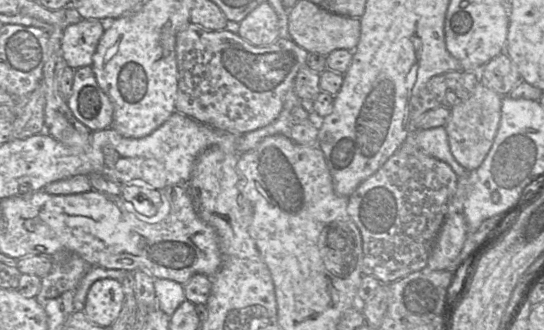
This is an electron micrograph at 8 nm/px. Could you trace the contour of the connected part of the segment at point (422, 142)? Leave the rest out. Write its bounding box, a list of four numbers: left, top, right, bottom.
[415,126,468,177]

